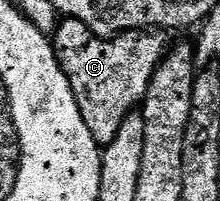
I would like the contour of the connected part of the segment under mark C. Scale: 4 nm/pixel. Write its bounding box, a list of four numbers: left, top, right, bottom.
[53,18,169,146]

